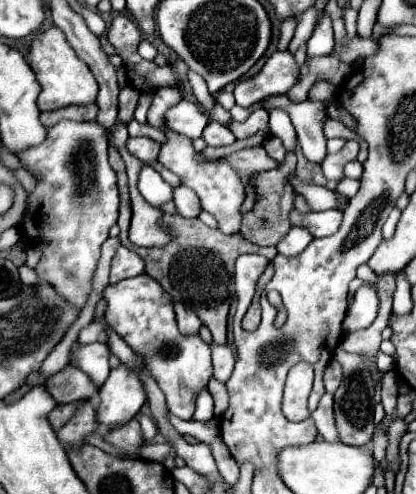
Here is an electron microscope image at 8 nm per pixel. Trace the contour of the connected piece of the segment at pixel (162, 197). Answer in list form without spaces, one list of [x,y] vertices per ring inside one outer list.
[[[143,166],[139,172],[139,192],[143,194],[143,198],[153,204],[153,206],[161,206],[163,202],[171,200],[171,192],[173,188],[161,178],[161,174],[153,168],[153,166]]]

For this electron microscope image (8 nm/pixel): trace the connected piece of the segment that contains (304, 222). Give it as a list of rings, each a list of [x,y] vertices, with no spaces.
[[[297,210],[291,214],[293,226],[305,226],[315,238],[331,236],[333,232],[339,230],[343,220],[341,210],[325,210],[325,212],[311,212],[307,216],[301,216]]]

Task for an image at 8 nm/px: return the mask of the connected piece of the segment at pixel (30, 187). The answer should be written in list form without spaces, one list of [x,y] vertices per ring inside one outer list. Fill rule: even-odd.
[[[19,169],[18,171],[14,172],[14,175],[18,181],[22,183],[22,186],[27,193],[31,193],[34,190],[36,186],[36,180],[29,172]]]

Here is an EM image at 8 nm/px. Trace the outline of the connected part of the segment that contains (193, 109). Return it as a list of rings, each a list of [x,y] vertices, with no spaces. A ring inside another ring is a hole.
[[[181,100],[179,104],[175,104],[173,108],[169,108],[165,112],[165,128],[175,134],[189,136],[191,140],[201,136],[207,122],[209,122],[207,116],[203,112],[199,112],[197,104],[189,102],[189,100]]]

